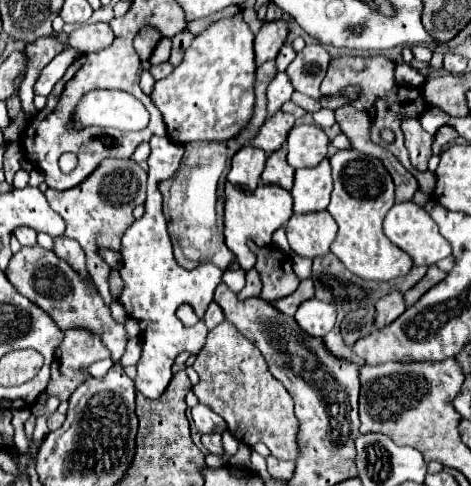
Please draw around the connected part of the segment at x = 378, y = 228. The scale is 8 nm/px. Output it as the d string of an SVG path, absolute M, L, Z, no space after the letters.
M353 148L339 150L329 160L333 166L335 188L327 210L339 224L339 234L331 244L331 252L345 264L347 270L365 280L391 280L405 276L411 270L413 260L407 252L397 248L383 232L383 218L395 204L393 180L389 172L377 158L361 154Z

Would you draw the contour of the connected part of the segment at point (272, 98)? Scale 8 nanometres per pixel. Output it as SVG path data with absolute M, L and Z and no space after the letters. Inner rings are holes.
M279 72L275 80L267 86L267 116L273 116L283 102L291 100L293 94L293 84L289 82L285 72Z

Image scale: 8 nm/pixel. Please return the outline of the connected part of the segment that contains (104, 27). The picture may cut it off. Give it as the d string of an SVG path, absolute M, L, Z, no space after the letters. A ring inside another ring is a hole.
M103 22L85 24L69 34L69 46L81 52L97 52L103 48L103 38L105 38L105 46L113 42L113 32L109 24L103 24Z

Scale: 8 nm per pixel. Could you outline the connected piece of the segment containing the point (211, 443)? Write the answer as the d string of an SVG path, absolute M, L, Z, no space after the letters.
M204 434L201 442L210 453L222 456L224 453L223 442L221 442L221 434Z

